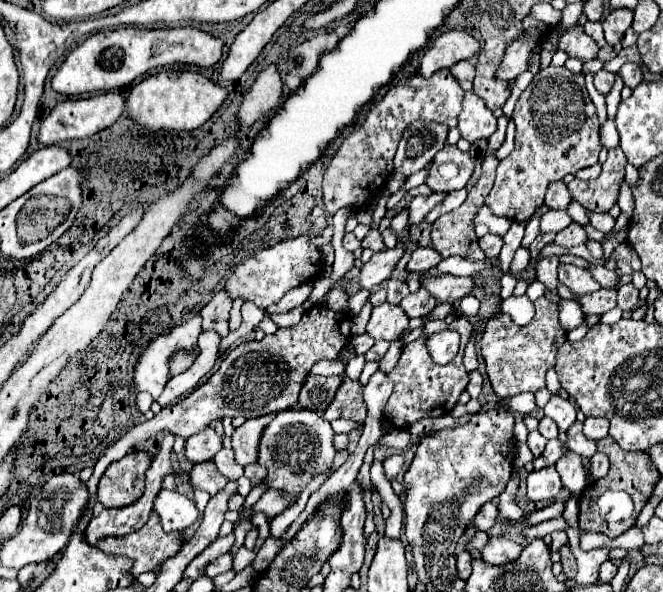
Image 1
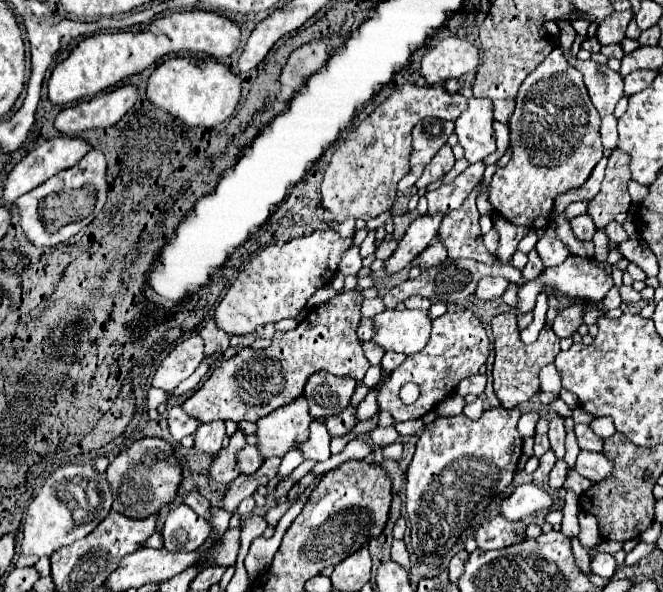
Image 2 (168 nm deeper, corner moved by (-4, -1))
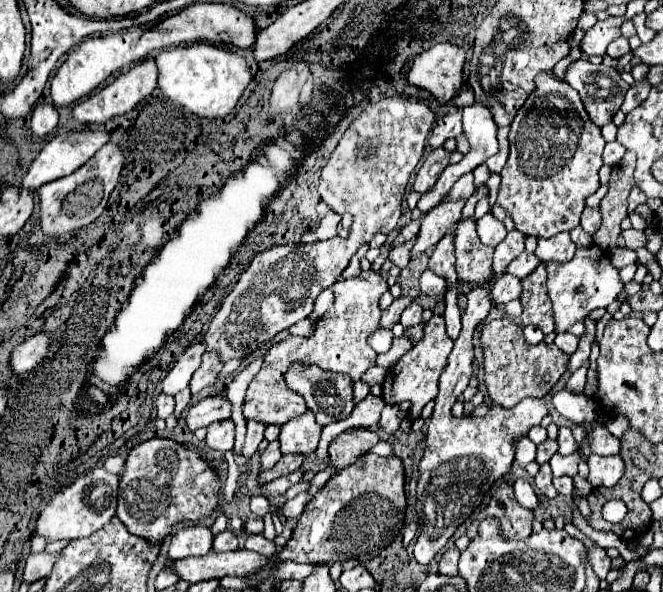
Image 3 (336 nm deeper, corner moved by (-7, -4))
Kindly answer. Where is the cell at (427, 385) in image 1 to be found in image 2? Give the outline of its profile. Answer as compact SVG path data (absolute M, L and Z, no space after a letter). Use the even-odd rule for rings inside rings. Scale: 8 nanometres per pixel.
M470 310L446 312L444 316L432 320L432 334L428 344L420 352L410 354L396 370L392 370L390 380L378 394L378 406L380 410L390 412L392 418L398 422L422 418L424 414L434 410L436 404L452 396L456 392L456 386L464 378L478 374L478 368L486 362L486 358L488 358L488 336L480 320ZM406 382L414 382L420 386L420 398L412 406L402 404L398 396L400 388Z

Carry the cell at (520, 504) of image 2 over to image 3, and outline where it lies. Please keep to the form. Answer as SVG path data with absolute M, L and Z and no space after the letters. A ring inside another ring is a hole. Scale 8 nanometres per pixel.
M521 477L521 479L517 479L515 481L515 499L525 507L525 509L535 509L537 507L537 495L535 495L535 491L533 491L533 485L531 485L531 481L529 479L525 479L525 477Z

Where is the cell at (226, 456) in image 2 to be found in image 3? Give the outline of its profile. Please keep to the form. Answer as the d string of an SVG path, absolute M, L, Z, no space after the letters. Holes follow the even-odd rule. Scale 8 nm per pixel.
M249 419L247 421L247 439L245 439L245 445L243 445L243 457L251 457L259 443L263 441L263 433L265 433L265 427L261 421L255 421L255 419Z

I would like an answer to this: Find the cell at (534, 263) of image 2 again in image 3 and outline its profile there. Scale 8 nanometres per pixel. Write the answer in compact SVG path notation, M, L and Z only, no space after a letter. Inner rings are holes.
M543 263L537 265L537 269L523 279L521 303L523 303L523 313L521 313L523 325L535 325L535 327L539 327L545 335L553 331L555 321L553 321L551 301L549 301L549 297L547 297L545 265L543 265Z

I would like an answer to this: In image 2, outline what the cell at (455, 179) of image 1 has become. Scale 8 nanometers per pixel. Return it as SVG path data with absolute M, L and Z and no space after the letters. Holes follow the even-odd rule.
M444 144L444 146L440 148L440 152L432 158L432 162L424 168L422 176L420 176L418 182L416 182L416 188L426 188L428 184L432 184L432 182L436 182L436 180L442 180L442 176L452 170L454 162L456 162L456 158L454 158L454 154L452 154L452 148L450 148L448 144Z

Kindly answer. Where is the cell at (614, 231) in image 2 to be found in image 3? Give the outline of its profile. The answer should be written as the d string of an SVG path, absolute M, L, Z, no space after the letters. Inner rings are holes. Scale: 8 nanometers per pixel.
M627 229L621 233L621 239L623 239L623 245L637 251L639 247L645 247L647 245L647 237L643 231L637 231L637 229Z

